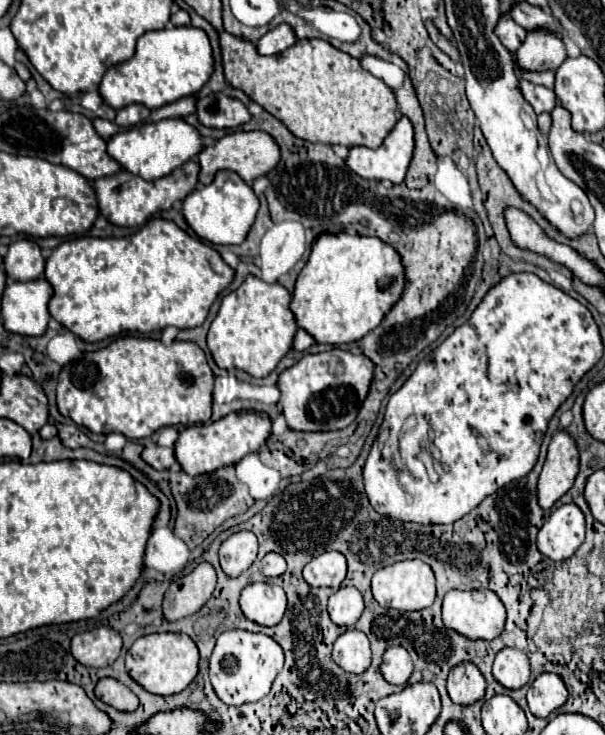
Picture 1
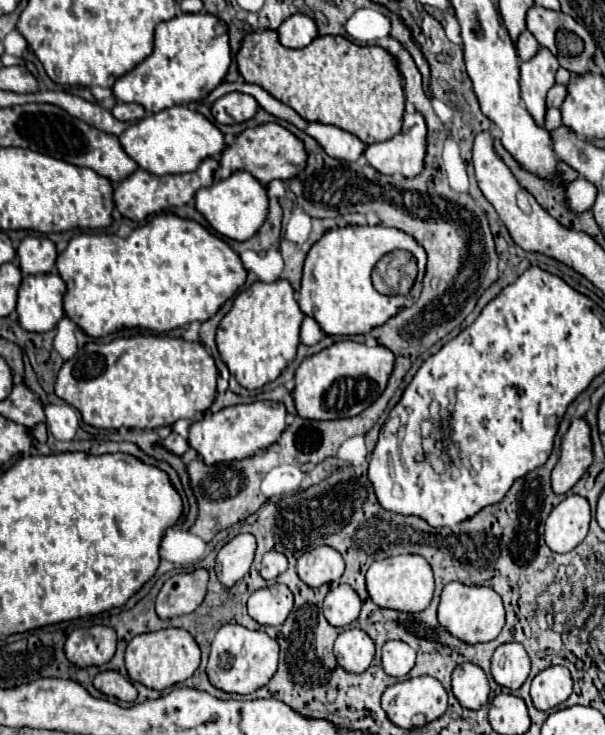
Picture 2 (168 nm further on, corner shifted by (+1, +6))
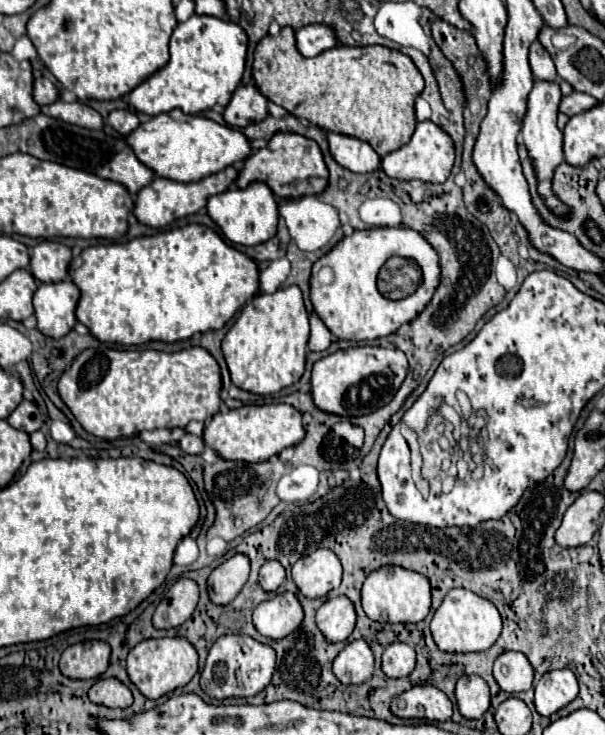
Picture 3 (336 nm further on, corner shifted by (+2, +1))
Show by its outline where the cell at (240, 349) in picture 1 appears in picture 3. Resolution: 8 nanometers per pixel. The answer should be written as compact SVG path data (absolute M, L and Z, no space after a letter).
M299 286L251 298L223 338L223 354L233 384L253 394L273 394L295 384L305 372L305 358L309 352L307 340L309 316Z

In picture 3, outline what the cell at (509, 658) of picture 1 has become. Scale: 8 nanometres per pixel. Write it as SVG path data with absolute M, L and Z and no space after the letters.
M503 652L495 660L493 676L509 694L523 692L533 686L533 668L523 652Z

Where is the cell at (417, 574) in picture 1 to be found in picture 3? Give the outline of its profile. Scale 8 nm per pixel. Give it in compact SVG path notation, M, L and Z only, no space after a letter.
M387 566L367 576L361 588L361 604L365 614L377 622L421 622L431 608L431 586L429 580L417 572L401 570L399 566Z

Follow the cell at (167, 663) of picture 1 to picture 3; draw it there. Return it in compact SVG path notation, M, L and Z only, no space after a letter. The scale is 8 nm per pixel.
M185 638L143 640L127 656L127 674L145 698L159 700L161 696L183 688L197 674L197 650Z

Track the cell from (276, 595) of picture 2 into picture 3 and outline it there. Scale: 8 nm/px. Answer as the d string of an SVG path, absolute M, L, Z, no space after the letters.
M283 592L275 598L261 602L253 612L253 624L259 634L281 640L293 630L297 630L303 622L303 608L295 594Z

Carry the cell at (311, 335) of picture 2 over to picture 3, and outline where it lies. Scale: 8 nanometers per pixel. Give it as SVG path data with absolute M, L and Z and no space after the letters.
M313 312L309 316L311 320L311 338L309 338L309 350L313 352L323 352L329 348L329 344L333 342L333 334L329 332L329 328L323 324L323 320Z

